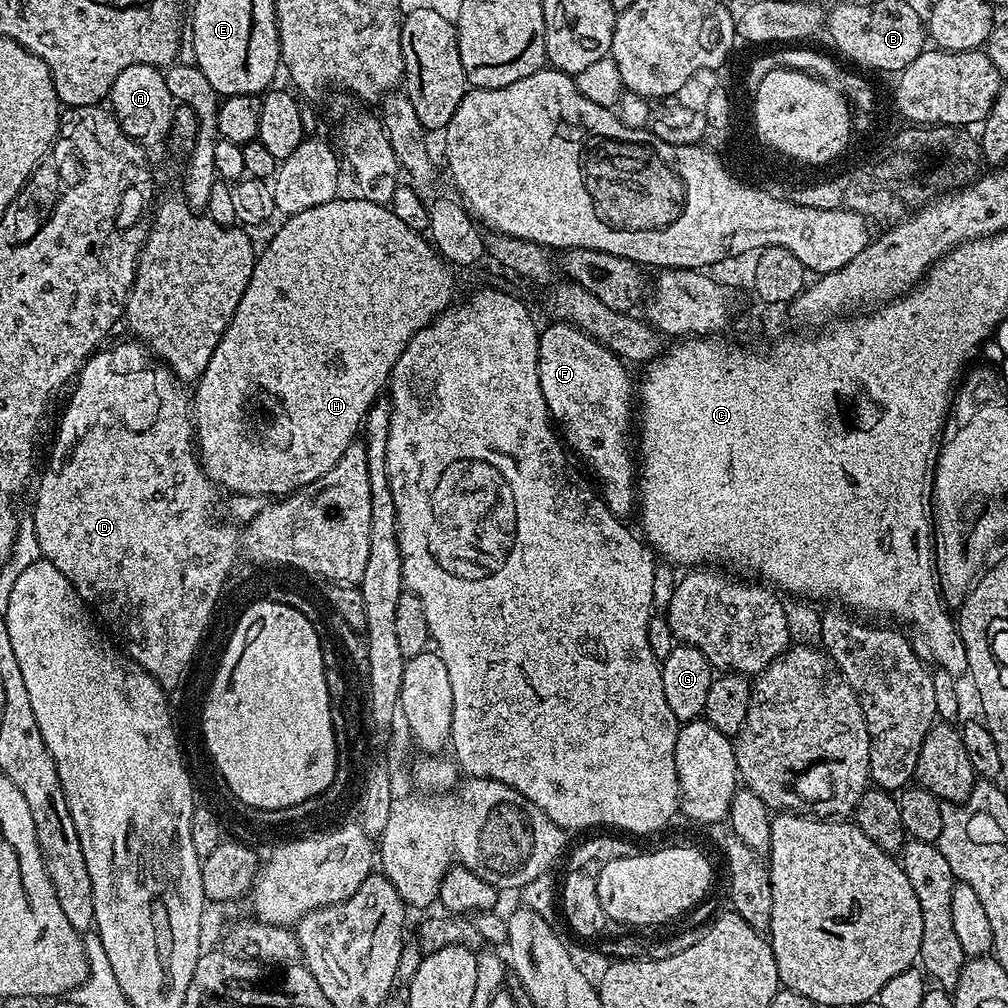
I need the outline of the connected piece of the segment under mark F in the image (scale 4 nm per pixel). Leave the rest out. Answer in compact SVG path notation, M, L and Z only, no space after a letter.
M559 322L549 323L548 329L540 332L540 341L538 342L538 382L542 386L542 398L546 398L546 406L548 414L558 425L559 431L562 433L563 439L566 441L567 447L573 453L577 452L590 467L596 471L596 476L600 479L599 487L602 489L602 495L606 506L618 517L628 518L633 515L634 509L638 504L638 460L634 455L634 436L628 431L634 428L634 376L628 373L629 365L620 357L615 356L609 348L602 346L593 336L586 335L581 328L576 328L573 324L561 324Z

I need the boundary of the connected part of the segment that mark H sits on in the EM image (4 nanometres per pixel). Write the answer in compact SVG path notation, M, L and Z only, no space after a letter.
M337 198L330 202L322 202L322 206L313 206L311 210L302 210L302 214L287 217L283 223L284 225L269 238L268 245L259 249L256 265L250 274L250 282L246 282L246 294L242 294L242 302L238 302L238 310L234 310L230 326L226 326L218 346L214 346L214 354L210 354L210 362L199 380L195 381L194 391L190 396L192 426L200 465L213 484L223 491L225 488L225 493L238 496L283 498L289 492L305 488L310 482L322 478L322 474L329 472L334 462L342 458L346 446L350 446L357 439L368 407L376 403L383 393L380 392L383 388L385 391L389 387L392 367L398 362L402 350L406 350L410 338L414 338L418 330L426 327L441 312L453 307L457 299L454 274L456 272L450 267L449 262L421 233L406 226L387 204L375 204L359 198Z

